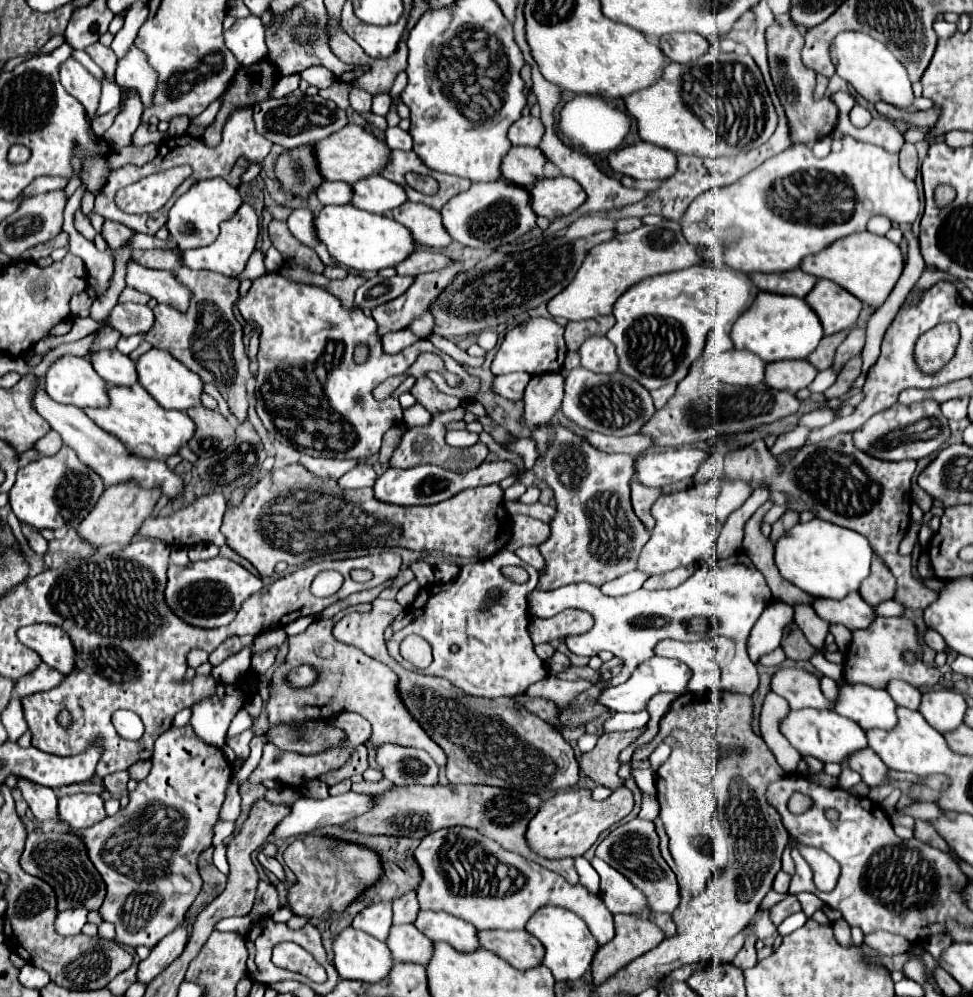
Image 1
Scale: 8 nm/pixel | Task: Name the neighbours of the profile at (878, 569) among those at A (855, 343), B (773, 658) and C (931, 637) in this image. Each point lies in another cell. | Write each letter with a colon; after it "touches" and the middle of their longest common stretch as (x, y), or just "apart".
A: apart
B: apart
C: apart

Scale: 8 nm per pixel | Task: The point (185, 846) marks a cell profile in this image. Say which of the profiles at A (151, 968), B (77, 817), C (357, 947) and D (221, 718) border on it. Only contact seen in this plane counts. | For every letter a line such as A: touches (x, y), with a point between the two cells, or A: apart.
A: touches (168, 933)
B: touches (90, 826)
C: apart
D: touches (201, 738)

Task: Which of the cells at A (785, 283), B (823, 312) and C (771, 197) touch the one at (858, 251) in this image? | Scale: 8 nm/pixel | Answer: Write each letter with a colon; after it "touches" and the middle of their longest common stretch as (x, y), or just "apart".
A: touches (808, 273)
B: touches (844, 288)
C: touches (830, 244)

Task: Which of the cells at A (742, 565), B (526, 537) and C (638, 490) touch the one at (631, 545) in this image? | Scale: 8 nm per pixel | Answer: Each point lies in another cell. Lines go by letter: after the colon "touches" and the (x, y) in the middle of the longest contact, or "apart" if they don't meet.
A: touches (570, 584)
B: touches (547, 537)
C: touches (633, 509)

